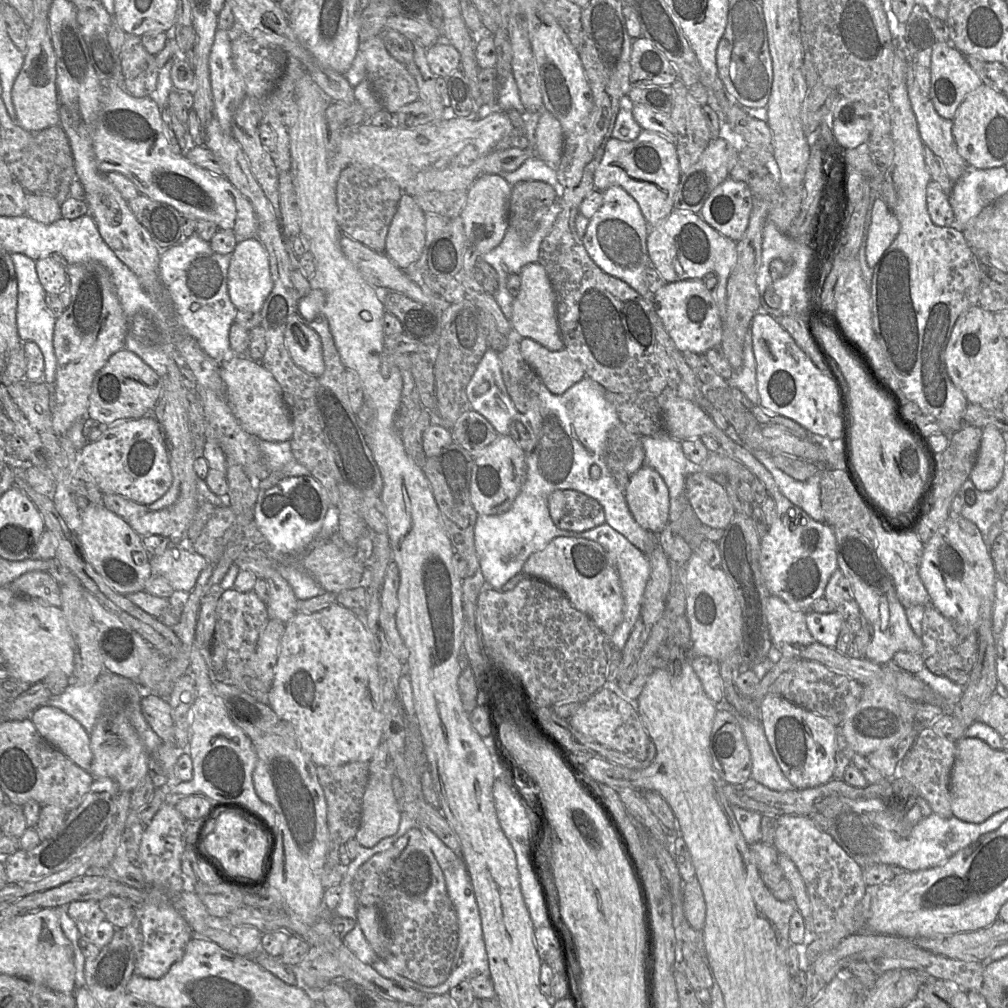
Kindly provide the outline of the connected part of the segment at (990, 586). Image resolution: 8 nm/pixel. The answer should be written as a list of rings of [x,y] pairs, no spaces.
[[[963,516],[949,517],[924,544],[919,575],[931,604],[945,617],[968,630],[978,630],[982,620],[990,619],[995,601],[995,564],[979,528]]]

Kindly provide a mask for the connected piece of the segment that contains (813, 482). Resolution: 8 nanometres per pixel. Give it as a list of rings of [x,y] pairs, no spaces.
[[[758,450],[750,451],[770,472],[783,496],[815,521],[825,522],[820,499],[819,475],[815,475],[807,481],[795,480],[774,464],[770,453]]]

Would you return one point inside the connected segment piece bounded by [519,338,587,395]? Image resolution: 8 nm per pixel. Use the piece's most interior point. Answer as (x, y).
(558, 370)

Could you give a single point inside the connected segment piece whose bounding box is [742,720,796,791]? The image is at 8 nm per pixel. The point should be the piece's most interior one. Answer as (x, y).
(765, 769)

